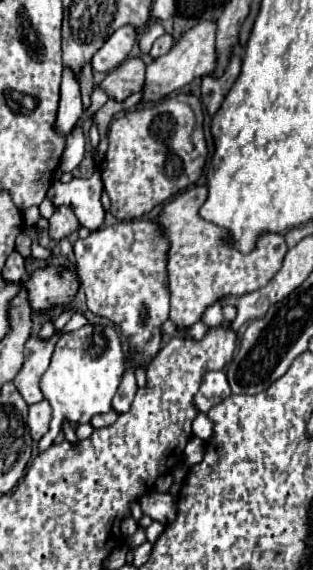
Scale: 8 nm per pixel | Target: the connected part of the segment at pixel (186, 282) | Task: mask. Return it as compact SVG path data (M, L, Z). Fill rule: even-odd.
M193 186L177 194L159 216L159 222L167 228L167 238L171 240L169 250L169 290L171 290L171 314L169 318L179 330L201 320L205 308L225 294L243 296L263 288L275 272L281 268L287 244L283 234L267 232L259 236L255 248L249 254L233 248L229 232L215 224L205 222L199 216L199 208L207 200L207 186Z

